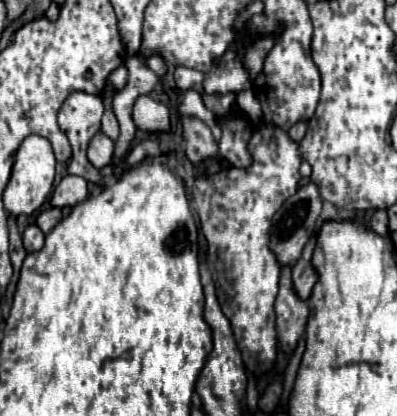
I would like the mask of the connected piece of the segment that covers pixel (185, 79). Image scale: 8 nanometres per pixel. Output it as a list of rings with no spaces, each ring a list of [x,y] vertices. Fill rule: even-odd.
[[[179,66],[175,70],[175,82],[177,82],[179,90],[195,90],[197,88],[203,94],[203,88],[201,88],[203,72],[199,72],[199,70],[191,70],[191,68]]]

